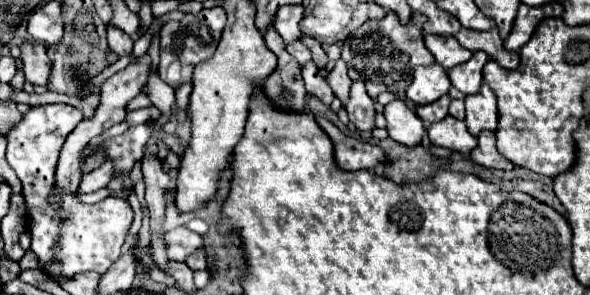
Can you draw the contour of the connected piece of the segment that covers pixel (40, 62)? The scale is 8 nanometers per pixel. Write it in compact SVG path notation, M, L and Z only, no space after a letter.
M24 42L20 46L20 50L22 50L26 80L32 82L34 86L48 86L52 62L46 54L46 48L42 44L36 44L36 42Z

